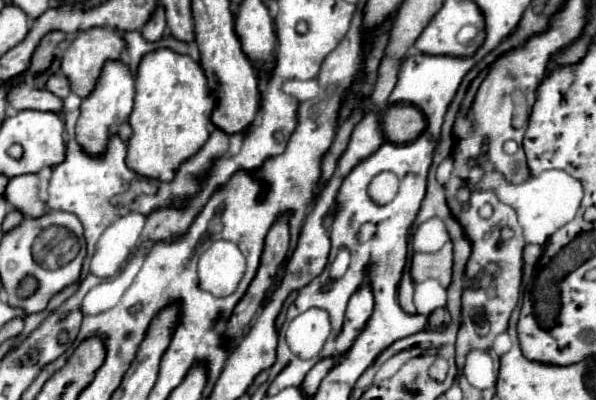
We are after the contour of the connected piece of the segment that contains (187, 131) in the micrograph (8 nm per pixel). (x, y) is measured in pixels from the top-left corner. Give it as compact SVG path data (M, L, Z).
M156 50L142 58L136 76L134 110L130 114L132 136L128 140L126 164L140 176L170 182L176 166L186 162L204 146L210 136L210 112L214 92L208 90L206 76L198 62L172 50Z

